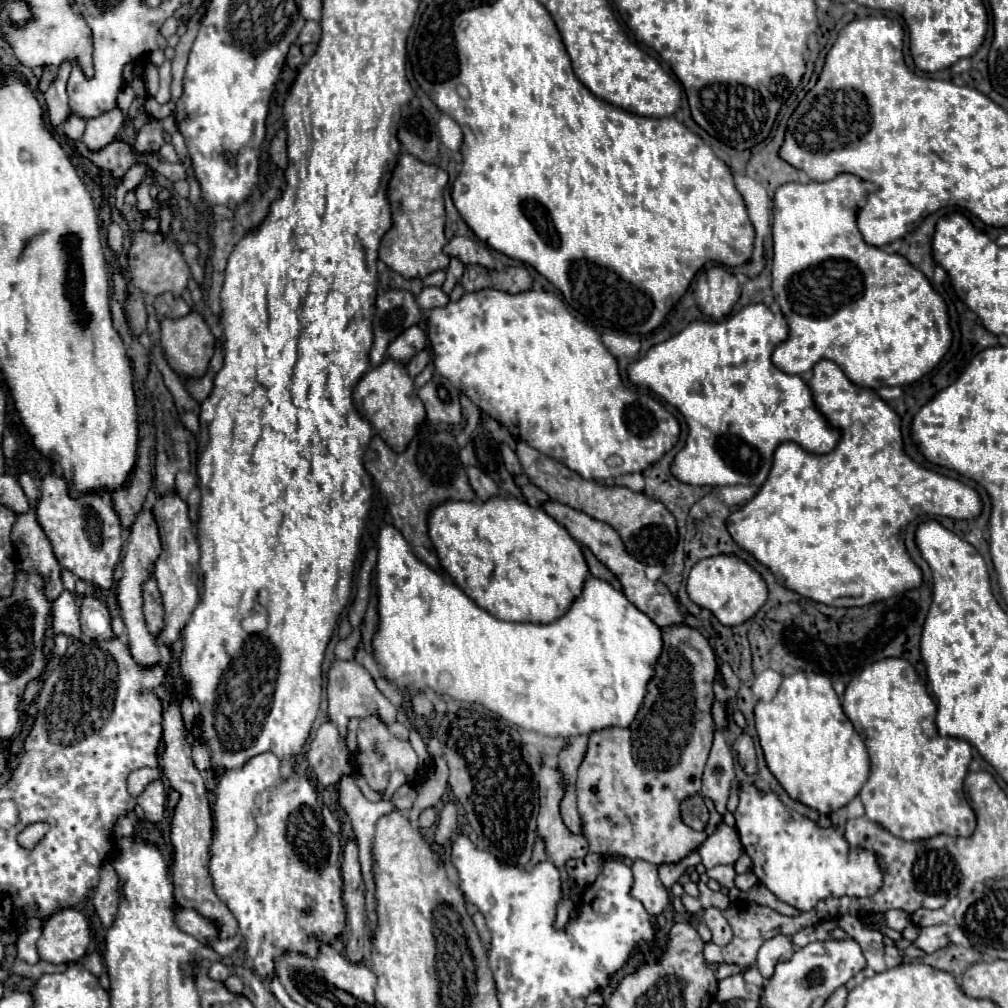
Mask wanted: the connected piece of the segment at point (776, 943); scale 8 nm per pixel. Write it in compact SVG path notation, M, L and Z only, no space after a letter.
M776 934L760 946L756 966L764 978L770 978L774 974L776 964L792 958L792 954L794 954L794 944L790 942L790 938L784 934Z

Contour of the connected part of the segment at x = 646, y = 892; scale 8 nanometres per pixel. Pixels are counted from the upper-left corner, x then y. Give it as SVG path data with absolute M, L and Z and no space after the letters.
M636 860L632 864L632 872L634 872L632 896L644 904L648 914L652 916L662 914L666 904L670 902L670 896L658 878L658 866L644 860Z

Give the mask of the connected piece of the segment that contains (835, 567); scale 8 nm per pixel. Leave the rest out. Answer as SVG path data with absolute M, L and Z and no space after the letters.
M820 360L814 370L812 370L812 378L810 378L810 388L812 388L812 394L814 394L814 402L818 406L818 410L830 420L830 424L834 428L840 428L842 430L842 438L838 442L838 446L828 452L828 454L810 454L810 452L804 452L796 442L784 442L778 446L776 454L774 454L774 464L772 464L772 472L766 480L766 484L760 488L760 492L744 506L740 506L730 518L728 518L728 530L732 534L732 538L746 550L750 552L758 562L762 562L764 566L768 566L774 574L782 576L786 580L786 588L806 596L806 598L812 598L816 602L822 602L822 604L828 604L828 606L866 606L866 604L872 604L872 602L880 602L880 600L886 600L890 596L896 596L896 594L902 594L902 592L908 592L908 590L914 590L922 584L922 570L912 562L910 554L906 552L906 546L902 542L902 530L904 526L914 520L916 516L922 516L922 514L942 514L942 516L952 516L952 518L958 518L958 520L972 520L972 518L978 518L980 512L982 512L982 500L980 500L980 494L968 486L968 484L962 484L958 480L952 480L948 476L940 476L932 470L926 470L922 468L920 464L916 464L906 452L904 452L904 440L902 440L902 432L900 432L900 416L894 412L894 408L884 402L874 390L870 388L862 388L862 386L856 386L854 382L850 382L846 378L846 374L842 372L842 368L832 362L832 360Z

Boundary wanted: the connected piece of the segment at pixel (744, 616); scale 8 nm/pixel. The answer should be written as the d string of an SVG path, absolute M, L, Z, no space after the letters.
M718 554L696 562L688 574L686 590L692 602L696 602L700 608L708 608L724 626L738 626L746 622L768 598L768 588L762 576L734 554Z

